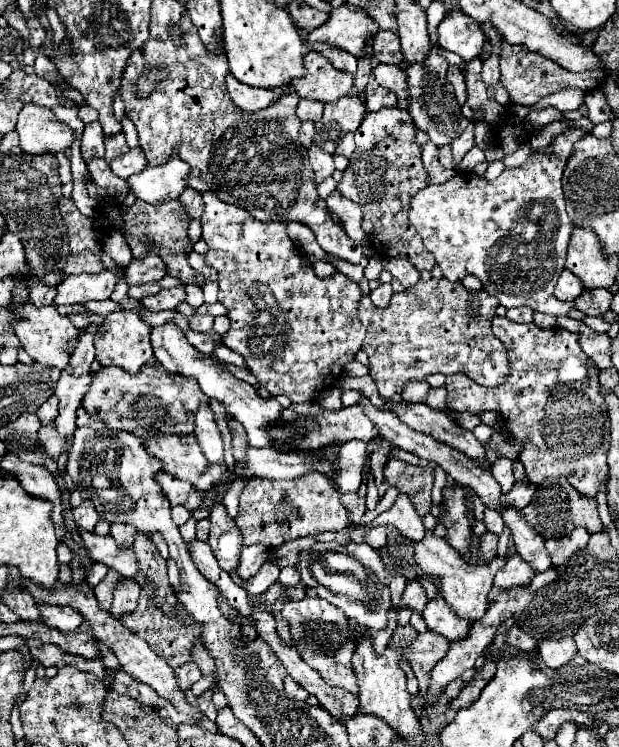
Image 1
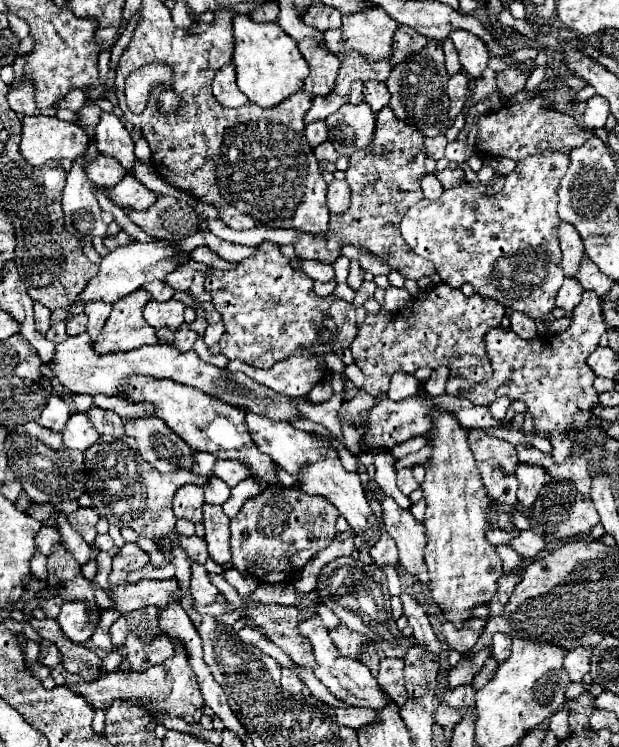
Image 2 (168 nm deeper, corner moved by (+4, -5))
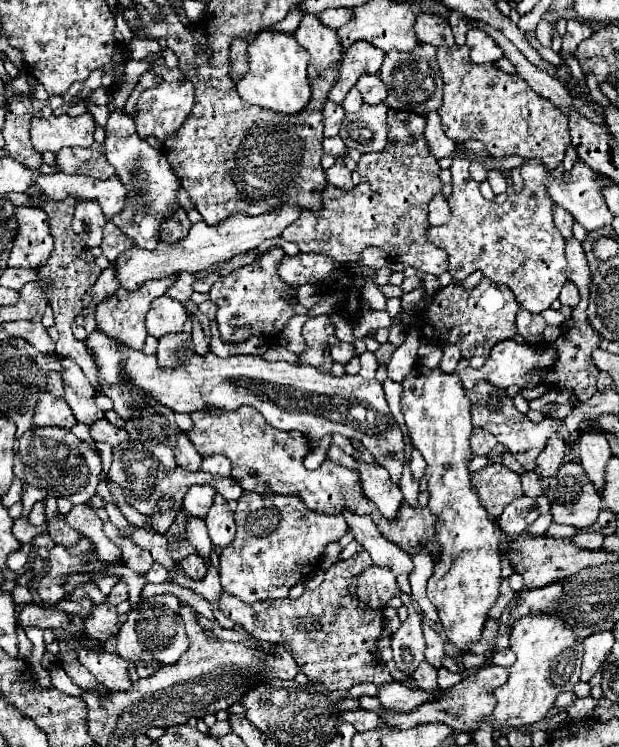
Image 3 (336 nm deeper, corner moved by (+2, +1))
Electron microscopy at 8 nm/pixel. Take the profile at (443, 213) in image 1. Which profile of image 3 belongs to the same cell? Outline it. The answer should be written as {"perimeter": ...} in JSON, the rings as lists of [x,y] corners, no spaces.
{"perimeter":[[[464,152],[456,154],[450,170],[454,180],[454,190],[448,198],[450,220],[442,226],[428,226],[426,230],[430,244],[448,252],[448,272],[456,280],[462,280],[480,270],[490,282],[508,286],[520,308],[532,314],[550,308],[566,282],[566,242],[554,226],[554,202],[546,194],[546,182],[552,178],[552,170],[536,158],[524,160],[520,166],[524,188],[518,194],[510,194],[504,204],[486,200],[480,194],[476,180],[470,178]]]}

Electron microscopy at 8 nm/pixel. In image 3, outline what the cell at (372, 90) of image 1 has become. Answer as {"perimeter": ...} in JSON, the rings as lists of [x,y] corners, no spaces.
{"perimeter":[[[364,74],[358,80],[358,88],[366,104],[382,104],[386,100],[386,86],[378,74]]]}

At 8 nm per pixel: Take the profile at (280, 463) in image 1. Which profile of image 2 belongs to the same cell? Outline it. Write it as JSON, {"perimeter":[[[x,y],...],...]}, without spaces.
{"perimeter":[[[218,460],[212,474],[228,484],[228,488],[234,488],[238,482],[248,478],[248,468],[244,464],[238,464],[236,460]]]}

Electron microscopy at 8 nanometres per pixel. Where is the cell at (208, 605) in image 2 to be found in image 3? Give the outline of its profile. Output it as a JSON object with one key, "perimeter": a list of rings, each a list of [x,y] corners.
{"perimeter":[[[358,552],[350,560],[336,562],[328,568],[324,582],[314,590],[306,590],[298,600],[280,598],[274,602],[250,604],[222,590],[218,610],[230,620],[242,624],[242,628],[256,640],[284,646],[310,680],[326,682],[326,688],[334,692],[336,698],[344,698],[344,692],[350,686],[372,682],[372,672],[378,662],[376,642],[382,632],[382,614],[362,608],[358,598],[348,592],[352,578],[368,566],[372,564],[366,552]]]}

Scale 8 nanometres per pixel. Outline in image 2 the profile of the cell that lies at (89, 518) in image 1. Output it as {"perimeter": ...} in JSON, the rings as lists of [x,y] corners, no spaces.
{"perimeter":[[[78,508],[76,512],[72,512],[68,516],[68,522],[72,524],[72,528],[76,528],[76,532],[80,532],[80,536],[92,544],[96,538],[96,522],[98,522],[98,514],[92,508]]]}

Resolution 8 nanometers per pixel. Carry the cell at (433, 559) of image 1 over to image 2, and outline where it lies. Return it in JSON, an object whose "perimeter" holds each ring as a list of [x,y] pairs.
{"perimeter":[[[372,494],[372,498],[382,508],[384,528],[398,546],[400,564],[404,566],[404,570],[408,574],[412,574],[420,582],[428,584],[428,570],[424,568],[424,544],[426,544],[424,524],[414,520],[410,510],[400,508],[390,496],[382,494],[380,498],[376,498]]]}

